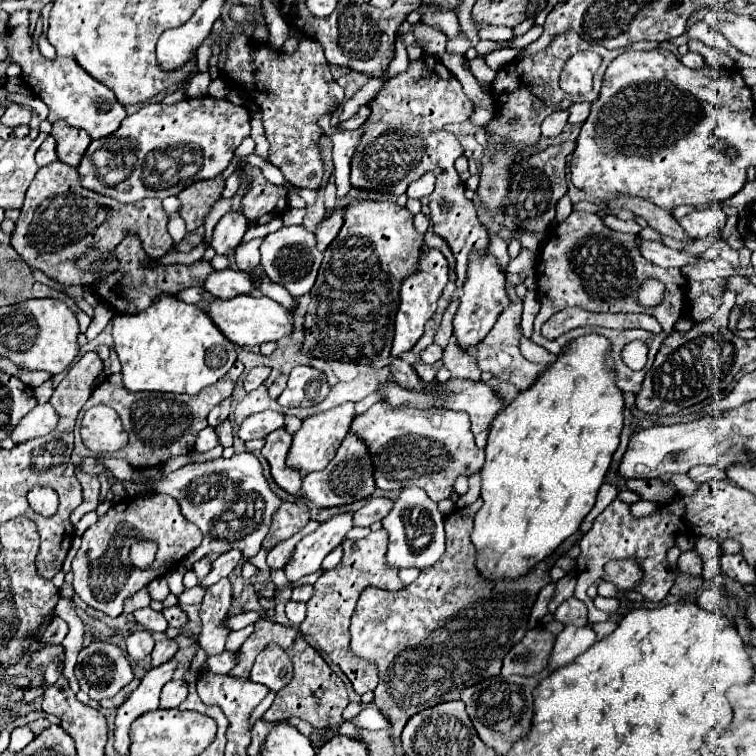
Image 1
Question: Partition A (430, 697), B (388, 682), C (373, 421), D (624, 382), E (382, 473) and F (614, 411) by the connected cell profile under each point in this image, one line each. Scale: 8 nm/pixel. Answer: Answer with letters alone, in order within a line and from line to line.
A B
C E
D
F

